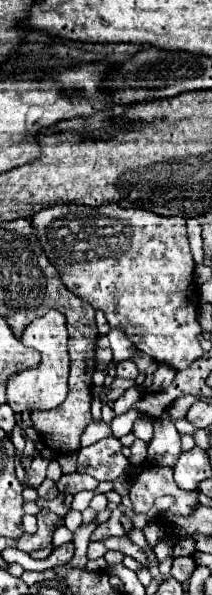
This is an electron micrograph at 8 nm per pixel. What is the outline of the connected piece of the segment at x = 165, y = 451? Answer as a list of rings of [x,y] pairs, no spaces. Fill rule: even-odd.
[[[157,419],[155,437],[149,443],[149,461],[173,469],[179,455],[181,455],[181,437],[175,425],[171,423],[171,419]]]

